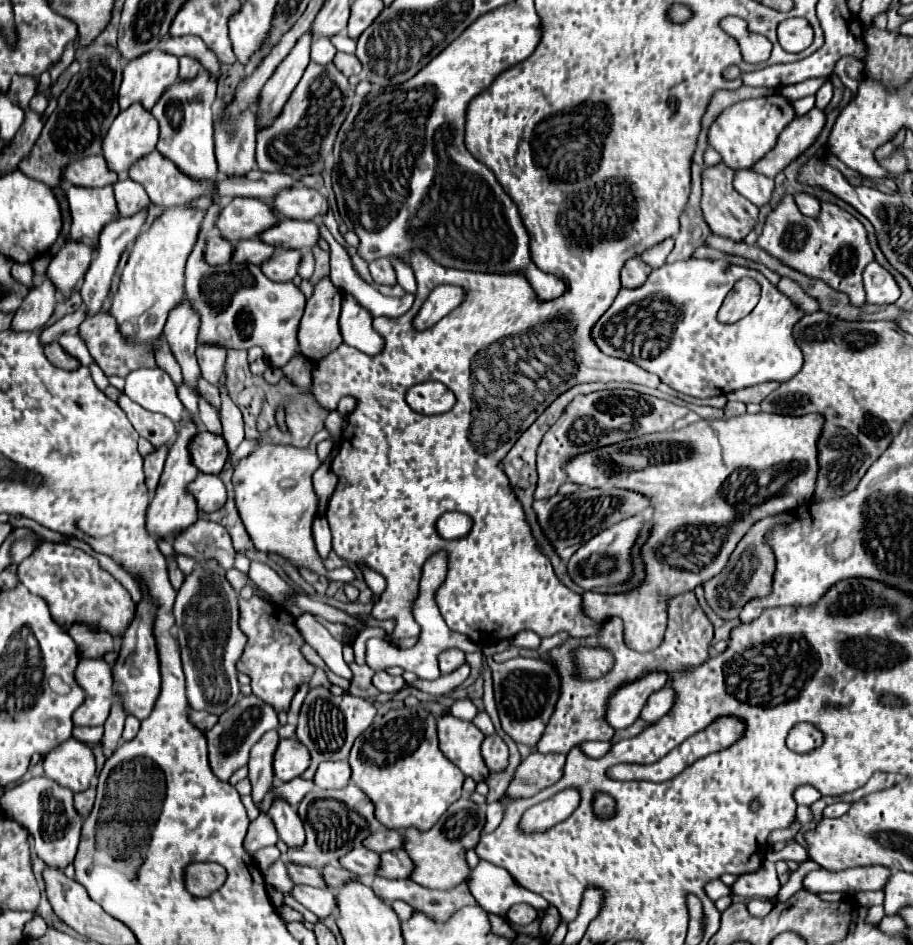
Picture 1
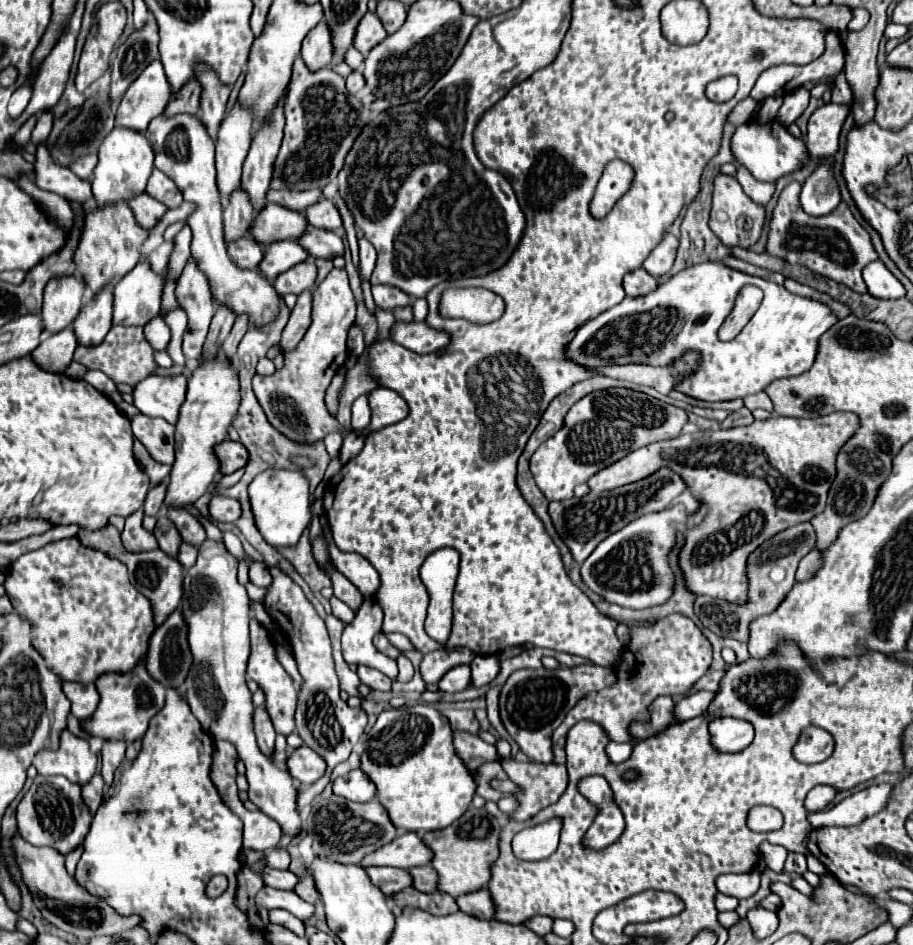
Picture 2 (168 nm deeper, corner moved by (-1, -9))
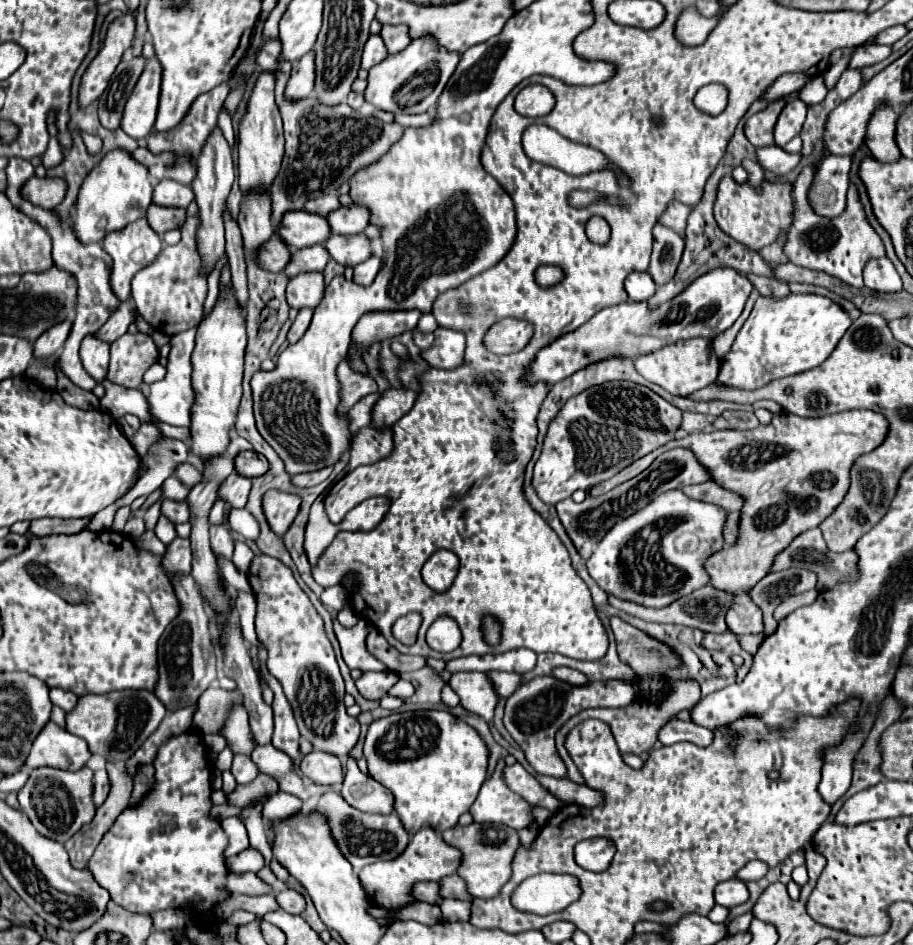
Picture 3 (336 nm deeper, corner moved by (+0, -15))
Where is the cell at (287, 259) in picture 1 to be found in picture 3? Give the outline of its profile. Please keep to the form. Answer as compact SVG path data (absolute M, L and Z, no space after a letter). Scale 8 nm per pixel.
M307 272L301 276L293 276L287 284L287 302L293 308L315 308L323 298L323 274Z

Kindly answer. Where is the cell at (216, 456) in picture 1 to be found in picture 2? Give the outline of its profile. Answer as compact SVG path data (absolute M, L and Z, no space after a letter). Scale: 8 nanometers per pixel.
M226 440L222 446L216 448L216 454L220 458L220 472L232 474L238 468L244 468L248 464L248 450L240 442Z

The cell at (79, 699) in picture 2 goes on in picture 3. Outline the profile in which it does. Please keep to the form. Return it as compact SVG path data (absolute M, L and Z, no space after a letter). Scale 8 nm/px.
M51 688L49 696L51 696L51 702L53 702L55 706L63 708L65 712L71 712L71 708L75 708L75 704L79 702L79 696L75 696L73 692L61 690L61 688Z

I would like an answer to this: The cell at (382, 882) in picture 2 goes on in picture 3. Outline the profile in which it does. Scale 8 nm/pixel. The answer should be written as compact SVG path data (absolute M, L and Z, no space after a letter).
M419 882L419 884L413 884L413 888L411 888L411 896L415 900L423 900L423 902L431 902L431 904L439 902L437 892L439 892L437 882Z

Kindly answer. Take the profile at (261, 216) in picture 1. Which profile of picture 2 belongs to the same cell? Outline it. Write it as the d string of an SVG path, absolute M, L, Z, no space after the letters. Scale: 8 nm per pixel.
M268 202L260 214L254 218L252 236L260 244L272 244L278 240L298 240L308 228L304 212L284 208L280 204Z

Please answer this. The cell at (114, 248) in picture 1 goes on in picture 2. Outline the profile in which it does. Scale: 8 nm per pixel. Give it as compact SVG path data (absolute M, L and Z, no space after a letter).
M104 290L104 294L94 296L94 300L80 310L78 318L74 320L74 334L80 346L92 348L102 344L110 326L112 326L112 294Z

